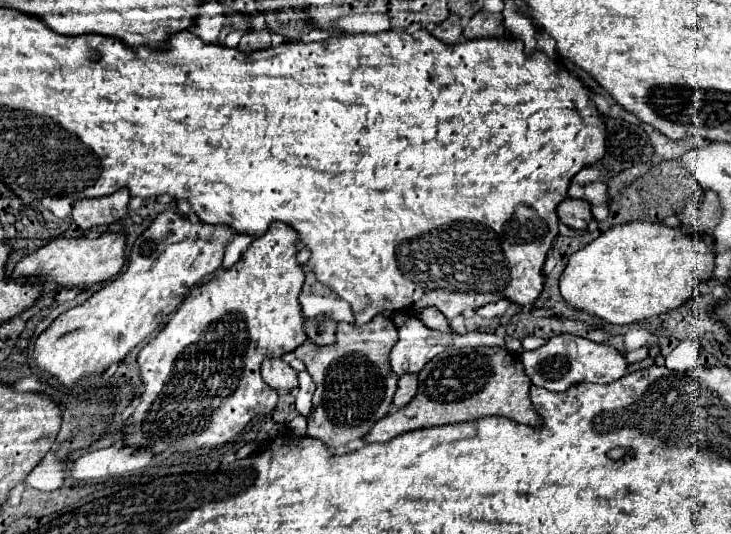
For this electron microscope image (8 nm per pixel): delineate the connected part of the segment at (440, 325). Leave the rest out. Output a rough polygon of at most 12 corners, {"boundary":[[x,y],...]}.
{"boundary":[[433,308],[417,312],[425,326],[453,332],[449,320]]}

